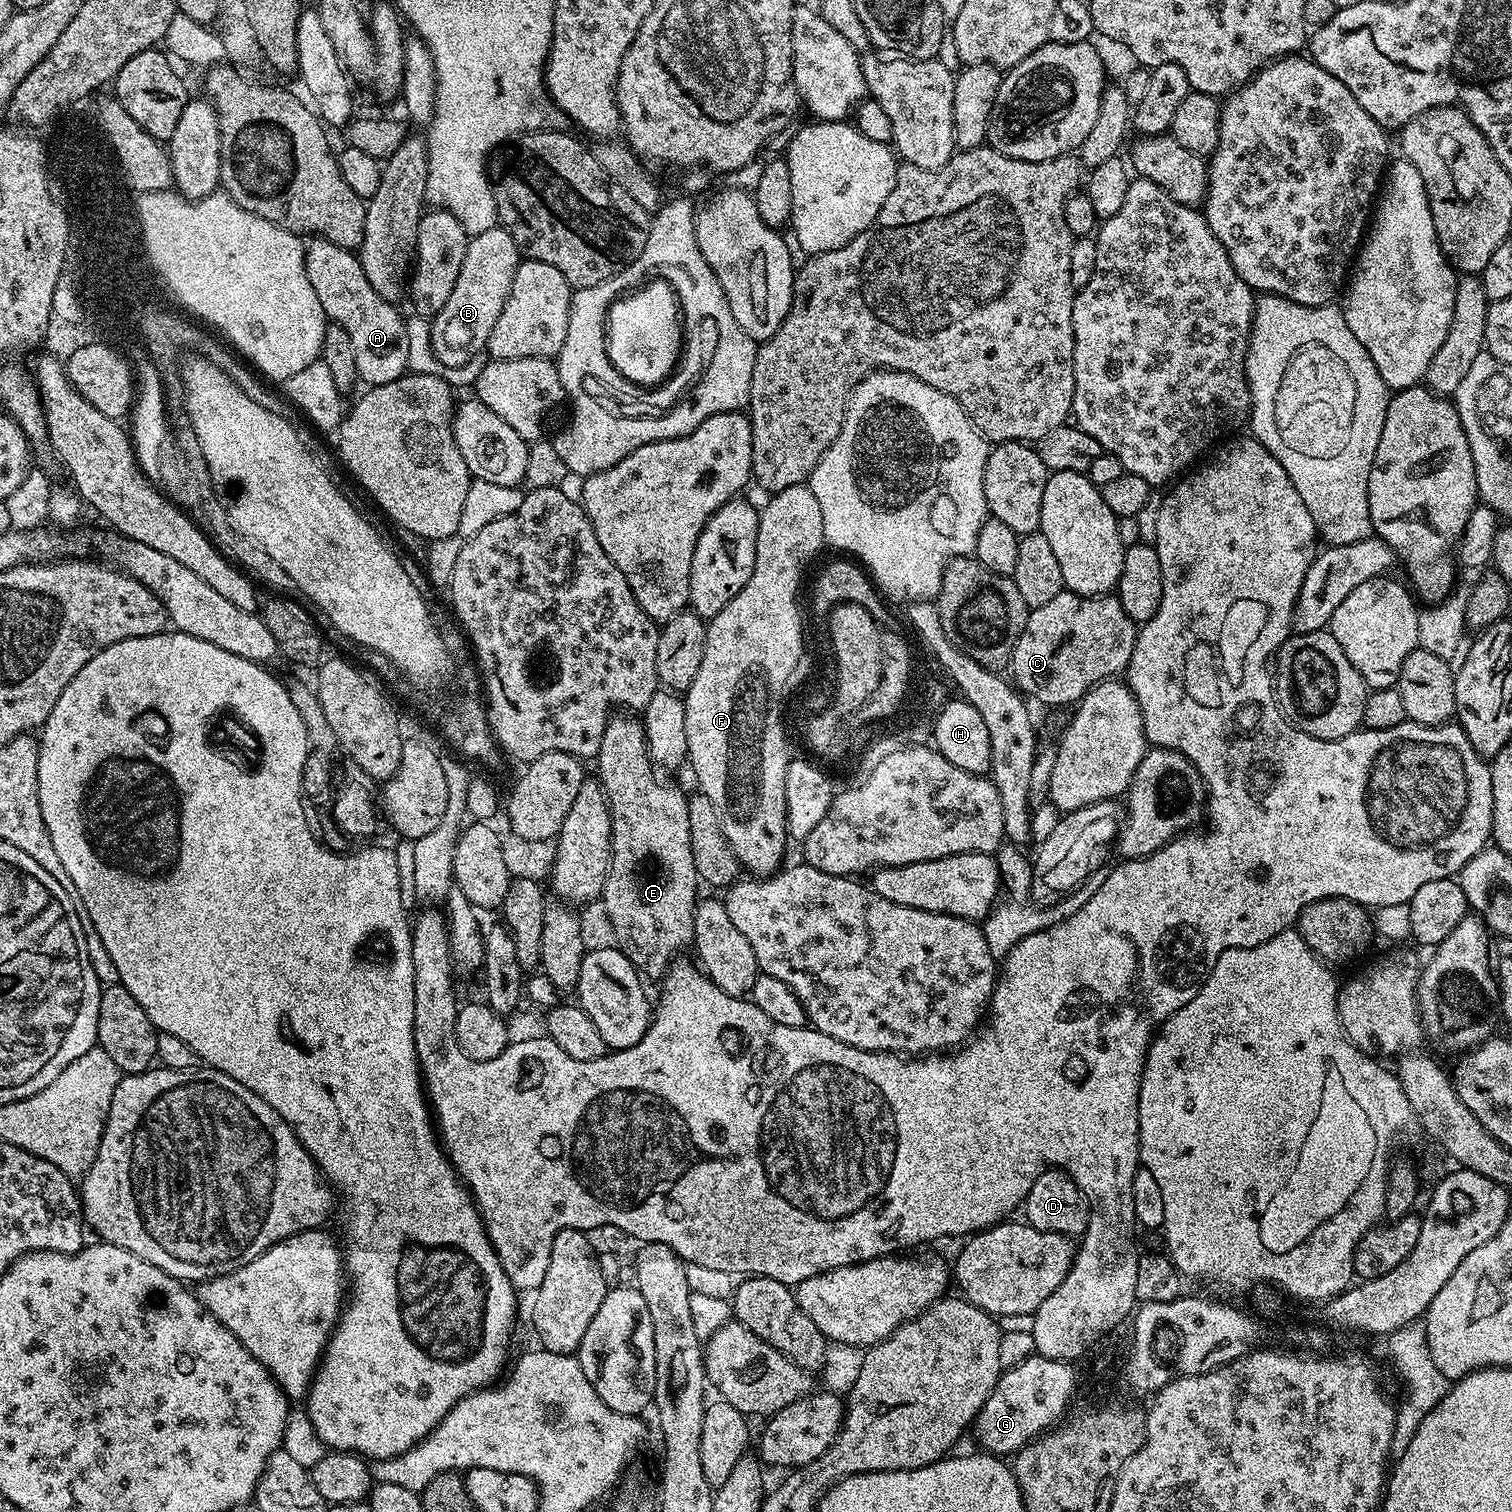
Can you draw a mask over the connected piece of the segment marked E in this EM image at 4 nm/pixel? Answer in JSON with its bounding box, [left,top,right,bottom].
[594,714,698,977]

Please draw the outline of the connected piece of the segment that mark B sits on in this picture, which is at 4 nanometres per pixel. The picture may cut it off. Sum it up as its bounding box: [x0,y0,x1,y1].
[430,226,521,368]

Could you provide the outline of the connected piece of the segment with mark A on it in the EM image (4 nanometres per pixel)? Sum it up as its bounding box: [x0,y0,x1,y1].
[304,238,408,385]

